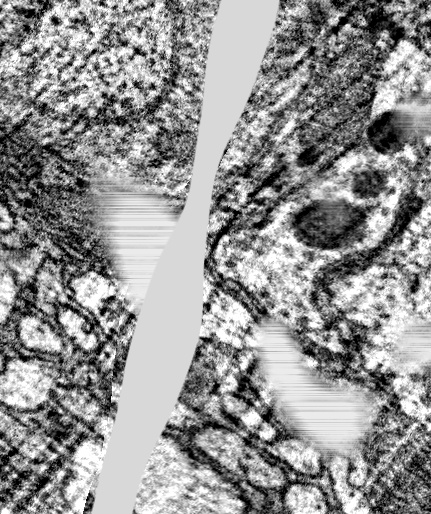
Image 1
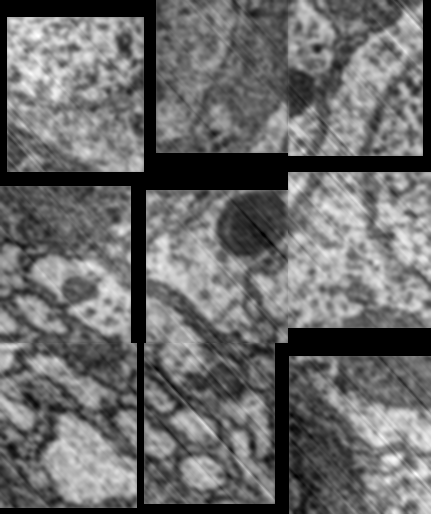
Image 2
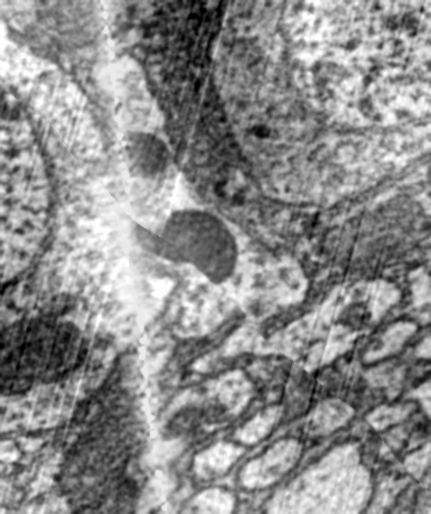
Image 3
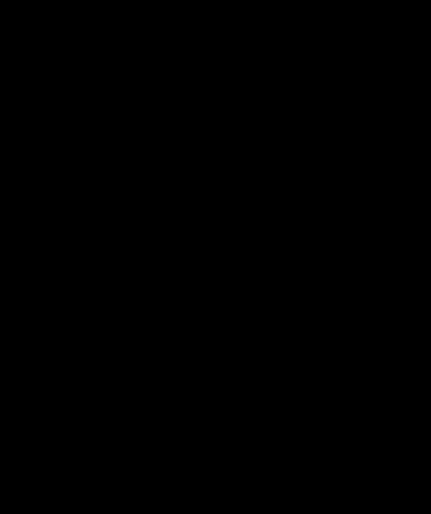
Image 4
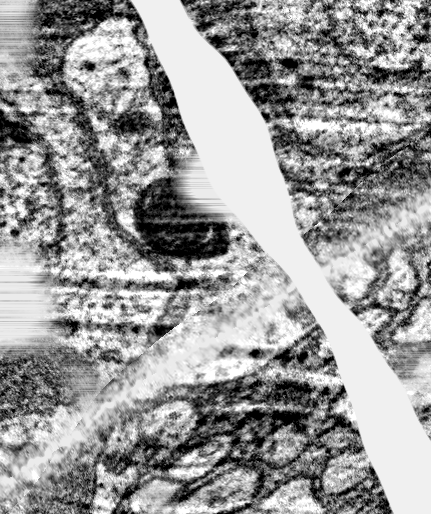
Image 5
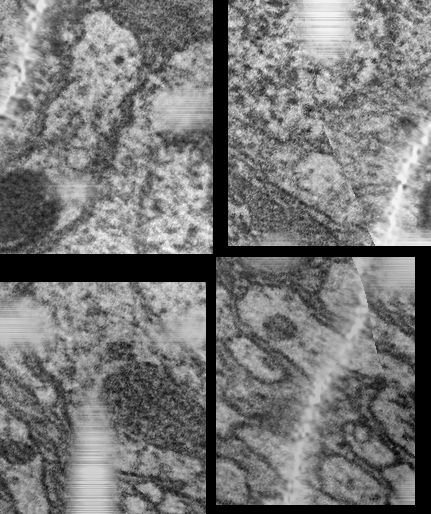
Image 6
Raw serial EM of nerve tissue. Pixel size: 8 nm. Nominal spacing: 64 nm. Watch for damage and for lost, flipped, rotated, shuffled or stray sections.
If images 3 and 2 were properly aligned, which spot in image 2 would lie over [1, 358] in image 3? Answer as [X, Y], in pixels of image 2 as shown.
[425, 373]

